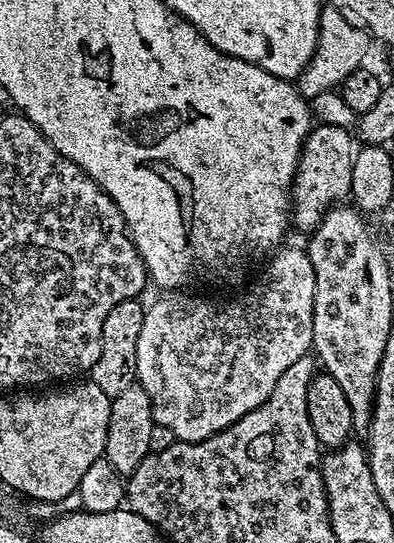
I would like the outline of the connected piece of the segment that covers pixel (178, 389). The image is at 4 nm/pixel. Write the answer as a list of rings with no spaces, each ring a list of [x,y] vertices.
[[[279,246],[265,260],[266,268],[259,273],[258,280],[247,291],[240,292],[235,299],[226,299],[223,303],[213,303],[212,300],[201,299],[198,295],[186,295],[190,293],[166,293],[163,294],[166,295],[163,299],[158,299],[154,304],[146,307],[144,325],[140,325],[140,337],[136,344],[136,373],[138,374],[136,382],[148,393],[148,399],[152,401],[155,424],[164,429],[172,429],[175,440],[195,443],[228,429],[228,425],[240,421],[240,417],[244,417],[244,413],[252,413],[252,409],[256,409],[262,404],[268,397],[268,393],[272,393],[272,389],[276,389],[276,381],[280,381],[284,369],[290,368],[295,361],[300,361],[300,357],[307,355],[313,348],[312,309],[316,293],[316,277],[312,273],[312,261],[306,256],[305,250],[301,246],[299,248],[286,246]]]

